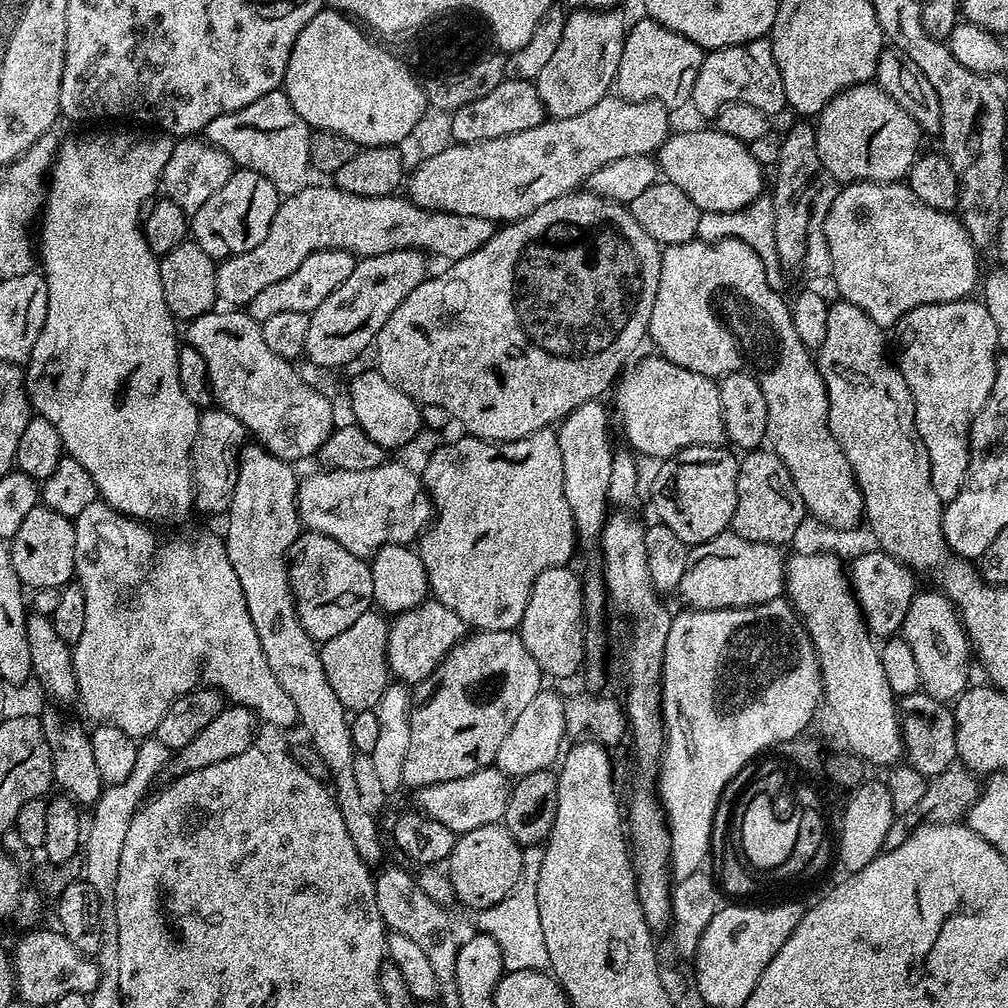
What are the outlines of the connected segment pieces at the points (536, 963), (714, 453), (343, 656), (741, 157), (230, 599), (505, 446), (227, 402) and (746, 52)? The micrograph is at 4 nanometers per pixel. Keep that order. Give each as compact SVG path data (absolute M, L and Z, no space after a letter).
M525 847L522 874L514 890L510 890L510 894L506 894L502 902L489 908L481 908L475 913L476 924L480 927L477 929L483 935L494 938L494 942L498 942L498 950L502 950L502 962L509 972L548 968L546 938L542 938L542 921L538 914L538 870L542 870L543 857L543 847Z
M695 444L661 463L658 478L654 478L650 503L656 507L655 519L670 526L684 544L706 542L731 525L734 506L738 502L740 469L739 459L731 454L724 446Z
M369 610L366 614L361 614L347 630L342 630L342 634L334 634L334 638L319 645L322 670L326 670L326 679L334 689L334 694L338 694L338 702L342 702L342 706L348 709L349 713L376 710L383 692L389 686L389 623L389 617L385 613Z
M715 127L696 128L693 132L673 131L658 149L658 168L663 179L668 180L678 190L686 190L690 202L698 206L701 212L737 212L747 204L761 199L764 188L765 169L754 158L751 147L738 138L730 138L730 134L722 134Z
M99 498L74 517L74 523L74 580L86 598L86 626L72 648L72 665L78 704L93 722L117 727L135 738L148 738L162 722L162 714L182 694L195 688L216 688L225 701L249 708L263 723L265 720L276 728L297 723L294 701L282 690L266 654L262 654L258 630L250 622L250 610L246 610L242 582L238 582L217 533L198 537L196 544L184 536L163 540L156 536L155 527L114 510Z
M543 428L526 438L517 440L479 440L477 436L461 435L461 440L456 440L453 444L444 444L428 461L424 464L422 479L424 488L428 491L428 497L432 499L434 507L434 519L424 529L418 540L418 551L422 558L422 566L426 570L428 587L431 595L446 610L454 610L458 618L472 630L489 632L490 630L506 630L511 632L519 629L522 622L522 614L526 614L526 602L530 602L530 590L542 574L542 570L551 568L562 568L569 563L572 551L578 548L576 538L576 527L574 526L574 514L570 506L566 503L566 490L564 489L564 479L562 478L562 450L558 446L556 432L552 428Z
M244 310L220 311L207 312L186 324L187 347L206 358L213 401L225 412L234 414L245 430L256 435L255 443L270 454L289 462L315 457L337 423L331 402L300 377L293 361L274 354L266 346L261 321L250 318Z
M751 40L745 44L735 44L725 48L713 48L705 55L694 82L690 97L691 107L696 107L702 115L714 118L727 104L746 102L746 106L758 106L758 110L775 114L785 111L786 90L782 90L782 74L774 62L772 41Z

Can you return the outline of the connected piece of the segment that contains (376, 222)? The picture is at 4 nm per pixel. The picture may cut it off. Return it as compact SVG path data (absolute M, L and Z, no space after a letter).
M309 186L298 194L281 199L274 214L274 222L270 222L270 230L266 230L266 238L262 238L262 242L258 242L254 250L246 250L246 254L219 261L216 270L216 295L223 303L224 300L228 303L225 305L247 306L266 286L286 278L288 274L298 270L298 266L301 266L306 258L310 258L310 254L322 250L342 250L351 252L357 258L363 258L386 254L390 250L415 248L425 254L433 252L434 255L441 256L444 262L461 260L466 258L466 254L474 254L474 250L486 246L486 242L490 242L497 229L497 225L486 218L463 216L453 212L429 212L400 194L366 198L358 194L346 194L335 186Z

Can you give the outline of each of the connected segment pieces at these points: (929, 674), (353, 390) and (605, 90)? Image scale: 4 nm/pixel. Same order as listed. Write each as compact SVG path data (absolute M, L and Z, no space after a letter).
M920 590L913 596L906 610L902 635L914 653L914 659L918 661L918 678L923 692L930 694L930 698L935 700L952 702L970 684L970 645L968 636L964 633L964 625L960 623L960 614L952 601L939 590L931 591Z
M378 371L360 372L353 378L352 385L348 388L348 404L352 407L351 419L354 424L385 450L404 448L422 432L421 405L402 394L398 386L390 386L390 382L386 382L386 378L382 378Z
M574 10L567 15L562 42L558 42L558 50L554 50L550 62L546 62L542 74L534 81L540 103L551 119L583 114L613 91L626 35L626 23L620 14L616 10Z

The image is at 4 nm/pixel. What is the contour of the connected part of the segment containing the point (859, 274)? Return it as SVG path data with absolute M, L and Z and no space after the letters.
M859 180L856 184L843 185L839 190L841 192L833 198L824 216L822 227L822 235L830 246L830 280L840 291L839 299L858 306L858 310L870 314L880 328L888 330L918 306L963 300L971 297L975 288L977 291L982 276L980 260L976 257L978 249L959 215L926 206L926 202L922 202L922 198L904 182L879 184Z

